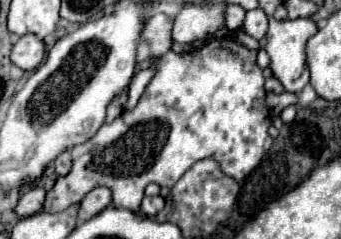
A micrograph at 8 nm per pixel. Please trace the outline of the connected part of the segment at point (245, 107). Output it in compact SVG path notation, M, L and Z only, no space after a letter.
M207 41L187 55L177 55L173 51L165 53L157 59L155 75L145 87L135 109L121 113L109 125L105 123L87 143L71 149L71 173L57 177L55 187L47 193L45 211L65 211L71 203L79 203L95 187L105 185L113 193L115 207L139 213L143 189L149 183L173 187L195 161L205 157L213 157L233 179L245 179L261 163L273 143L267 133L272 125L272 112L265 102L265 77L255 59L257 51L247 49L239 41Z

